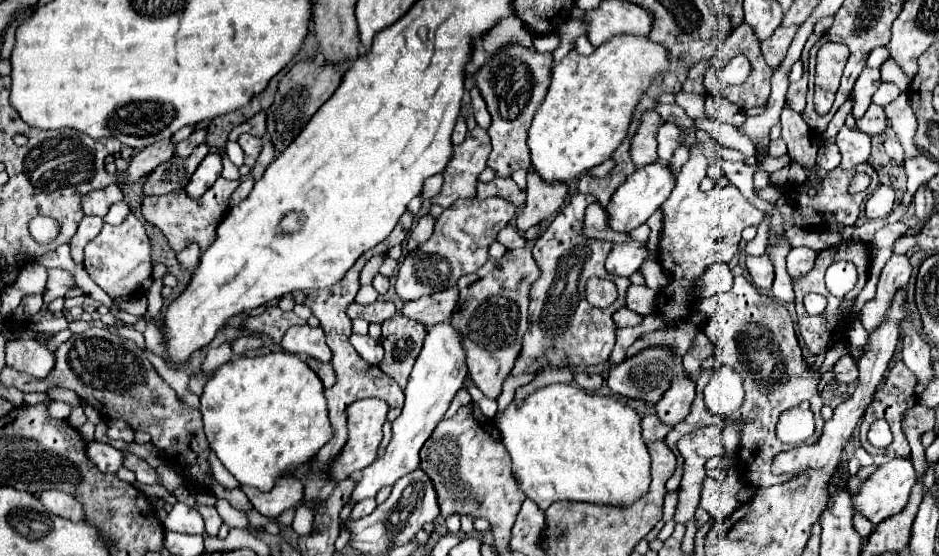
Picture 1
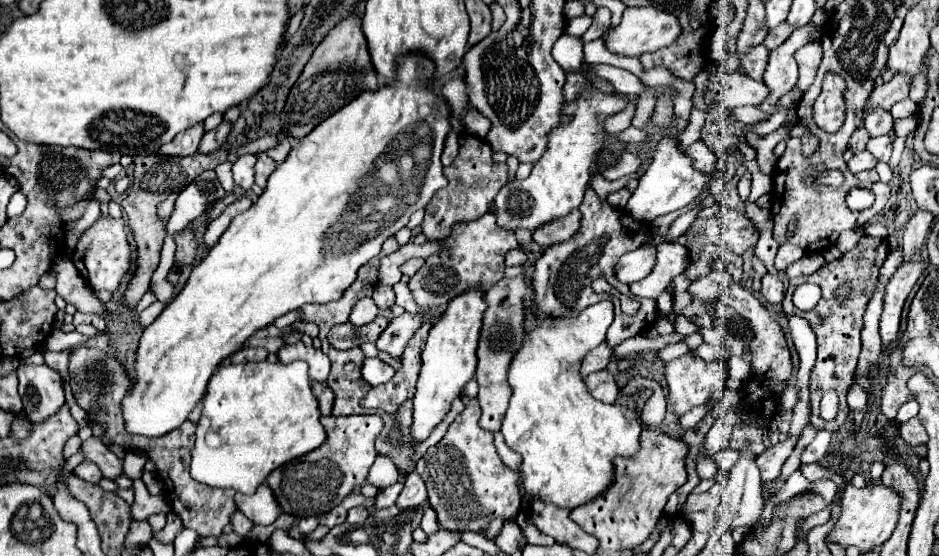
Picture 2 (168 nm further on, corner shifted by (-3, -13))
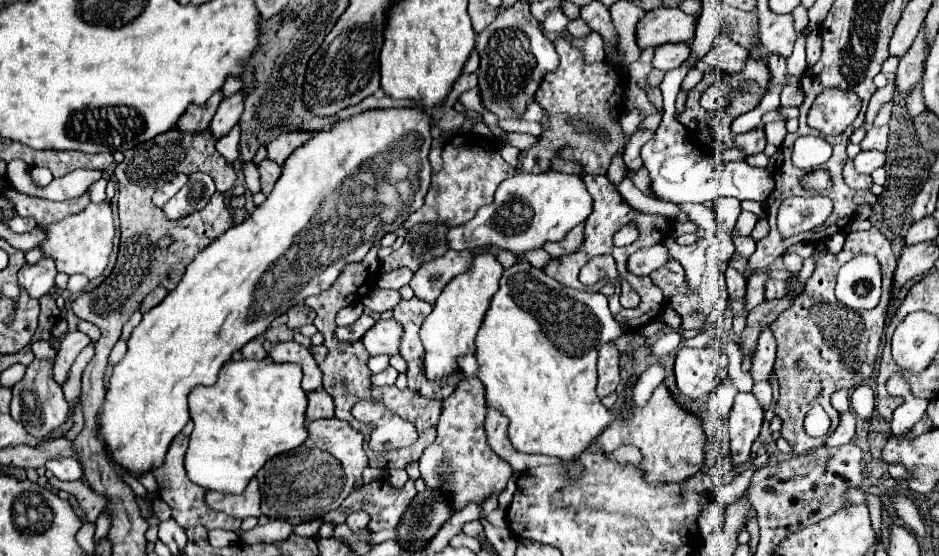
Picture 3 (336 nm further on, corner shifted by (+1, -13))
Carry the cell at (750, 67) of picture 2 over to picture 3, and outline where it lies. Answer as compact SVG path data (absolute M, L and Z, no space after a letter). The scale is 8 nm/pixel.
M720 38L712 44L710 51L701 59L707 66L722 68L724 72L742 72L748 62L748 50L730 38Z

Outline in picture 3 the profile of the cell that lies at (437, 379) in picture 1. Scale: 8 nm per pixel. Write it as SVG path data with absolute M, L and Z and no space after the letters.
M490 252L476 254L472 270L456 276L448 284L448 288L444 288L444 292L438 296L434 310L430 312L430 316L424 320L424 324L420 328L420 338L422 338L424 350L426 350L424 370L426 370L428 380L438 382L444 376L458 372L460 370L458 358L464 354L474 354L476 334L482 326L482 320L484 320L484 314L490 306L492 296L498 290L498 282L500 282L502 272L504 272L504 268L494 258L494 254L490 254Z

